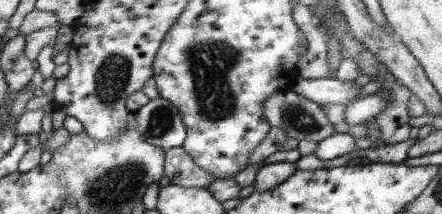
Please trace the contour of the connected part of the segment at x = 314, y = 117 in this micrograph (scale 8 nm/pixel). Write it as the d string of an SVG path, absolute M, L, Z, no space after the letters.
M292 89L285 93L278 91L268 97L263 103L263 117L267 118L270 127L282 128L288 137L294 137L301 141L321 141L330 135L335 135L338 130L335 125L330 124L326 113L321 109L317 102L300 96Z

